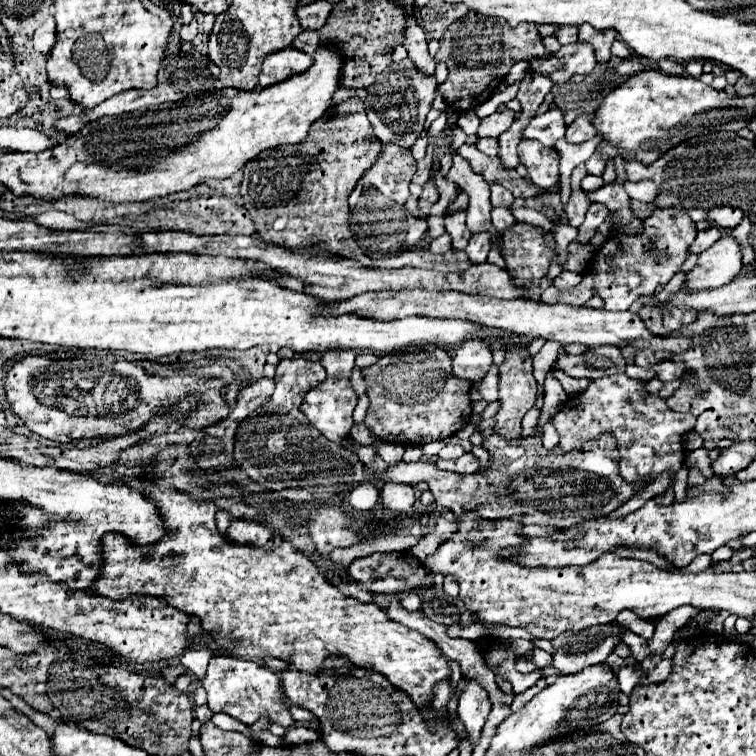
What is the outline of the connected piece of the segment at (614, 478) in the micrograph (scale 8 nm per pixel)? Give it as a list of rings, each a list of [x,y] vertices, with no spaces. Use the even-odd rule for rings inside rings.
[[[602,434],[598,440],[584,444],[578,450],[562,452],[560,448],[546,450],[538,440],[506,440],[502,436],[488,436],[482,444],[490,452],[492,474],[456,474],[440,470],[432,462],[398,462],[386,470],[374,470],[378,482],[426,482],[436,498],[436,504],[460,514],[462,510],[480,510],[484,518],[510,518],[522,524],[570,528],[578,522],[602,518],[614,508],[622,506],[634,496],[634,486],[626,486],[618,472],[618,448],[612,434]],[[526,468],[550,468],[550,470],[526,470]],[[526,470],[526,474],[522,474]],[[518,474],[518,476],[512,476]],[[536,506],[554,506],[554,512],[546,514],[546,522],[536,520]]]

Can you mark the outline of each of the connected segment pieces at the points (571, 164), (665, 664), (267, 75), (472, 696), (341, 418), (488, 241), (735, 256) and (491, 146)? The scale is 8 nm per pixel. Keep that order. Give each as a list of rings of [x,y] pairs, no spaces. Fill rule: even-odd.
[[[594,136],[592,140],[582,142],[582,144],[570,144],[566,140],[556,142],[554,148],[560,150],[560,180],[564,184],[570,184],[570,172],[578,164],[584,164],[594,154],[594,150],[596,150],[594,144],[600,144],[600,142],[602,142],[600,136]]]
[[[662,660],[650,674],[644,674],[640,678],[640,684],[650,684],[650,682],[660,682],[666,678],[666,674],[670,674],[670,660]]]
[[[284,48],[284,50],[276,50],[274,54],[268,54],[264,58],[262,64],[262,72],[260,72],[260,86],[272,86],[278,84],[294,74],[300,74],[304,70],[308,70],[312,66],[312,56],[296,50],[296,48]]]
[[[470,680],[468,686],[462,690],[460,702],[458,702],[458,718],[466,728],[470,744],[478,744],[482,726],[490,710],[492,710],[492,702],[488,700],[486,690],[478,682]]]
[[[334,350],[334,354],[322,354],[320,362],[328,370],[328,378],[322,382],[322,386],[316,386],[314,390],[310,390],[304,396],[304,402],[300,406],[300,410],[308,416],[310,424],[332,442],[340,442],[342,438],[346,438],[354,424],[352,412],[356,408],[358,398],[352,392],[350,382],[348,382],[348,376],[354,368],[354,358],[356,358],[356,354],[342,354],[342,350]],[[342,376],[346,376],[346,378],[342,378]]]
[[[474,232],[472,238],[470,238],[470,242],[468,242],[468,246],[466,246],[470,262],[472,264],[486,262],[490,246],[492,246],[492,234],[490,232]]]
[[[722,236],[698,256],[698,264],[686,276],[686,290],[718,288],[742,270],[742,246],[734,236]]]
[[[480,138],[476,142],[476,146],[480,152],[484,152],[488,156],[496,156],[496,152],[498,152],[498,140],[496,138]]]

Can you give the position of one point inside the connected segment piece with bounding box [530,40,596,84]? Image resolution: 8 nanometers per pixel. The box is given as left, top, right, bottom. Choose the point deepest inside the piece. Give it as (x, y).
(578, 58)

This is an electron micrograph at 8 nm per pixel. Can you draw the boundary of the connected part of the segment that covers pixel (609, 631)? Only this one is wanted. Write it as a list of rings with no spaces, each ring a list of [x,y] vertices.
[[[610,624],[592,626],[592,628],[586,628],[586,630],[568,630],[568,632],[562,632],[560,636],[556,636],[552,640],[552,646],[556,650],[552,654],[552,666],[560,674],[576,674],[580,670],[586,670],[588,666],[604,662],[606,656],[612,652],[612,648],[616,646],[618,640],[620,640],[620,632],[614,626],[610,626]]]

